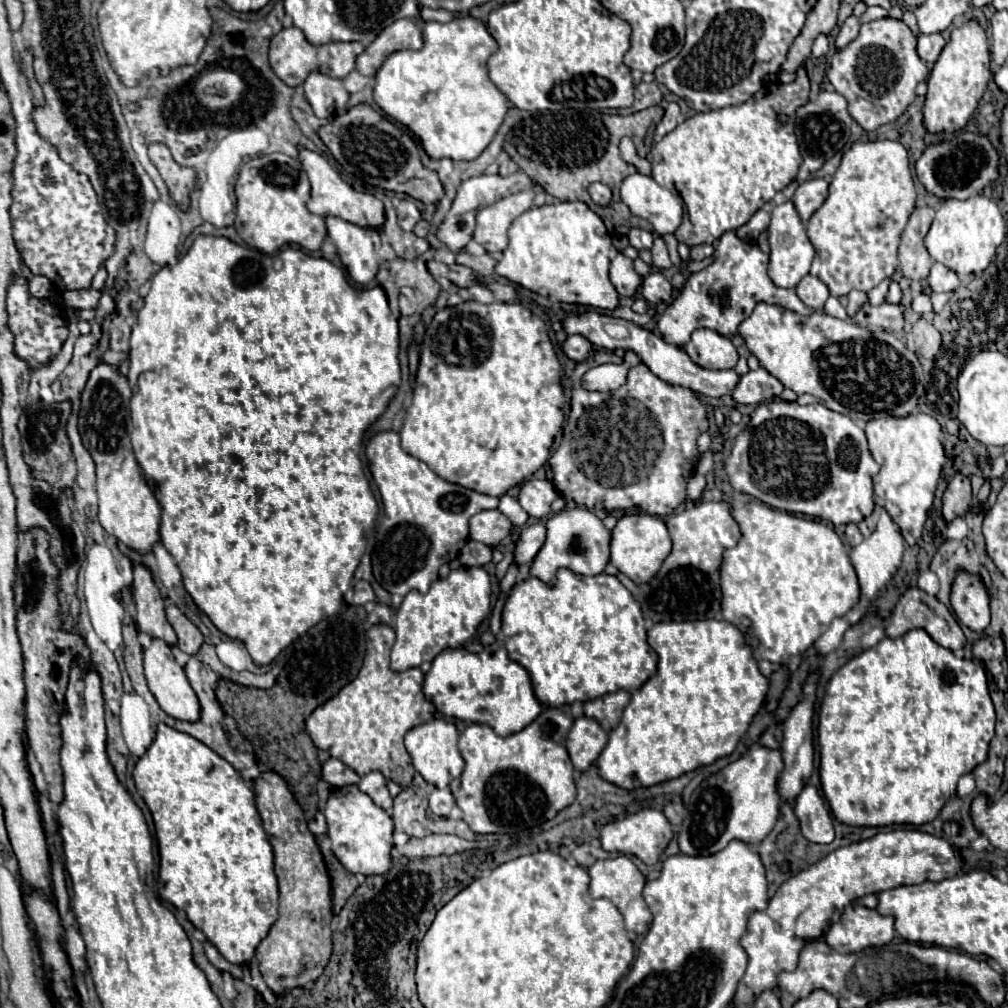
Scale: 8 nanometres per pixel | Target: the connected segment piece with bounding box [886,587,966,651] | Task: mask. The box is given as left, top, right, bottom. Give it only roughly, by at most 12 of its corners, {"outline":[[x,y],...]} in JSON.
{"outline":[[918,587],[900,595],[888,637],[924,629],[952,651],[966,641],[944,603]]}

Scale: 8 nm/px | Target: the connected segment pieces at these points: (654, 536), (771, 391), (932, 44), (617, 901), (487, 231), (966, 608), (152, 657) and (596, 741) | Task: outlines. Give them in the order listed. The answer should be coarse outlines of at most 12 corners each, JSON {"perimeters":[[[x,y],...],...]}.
{"perimeters":[[[624,515],[612,529],[610,563],[636,585],[670,555],[660,517]],[[764,367],[748,371],[732,391],[740,405],[758,405],[784,391]],[[940,33],[918,35],[924,63],[940,57],[946,41]],[[624,855],[588,869],[590,895],[610,899],[638,935],[652,913],[646,877]],[[518,191],[476,215],[474,241],[504,251],[510,223],[534,201]],[[960,569],[950,605],[972,631],[990,625],[982,577]],[[162,639],[144,651],[148,687],[166,715],[196,723],[198,697]],[[596,719],[574,721],[566,747],[574,767],[596,761],[608,733]]]}

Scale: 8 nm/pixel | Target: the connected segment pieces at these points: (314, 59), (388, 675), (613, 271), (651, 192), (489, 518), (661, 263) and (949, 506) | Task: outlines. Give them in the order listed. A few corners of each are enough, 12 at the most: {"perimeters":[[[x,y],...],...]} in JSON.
{"perimeters":[[[298,27],[270,39],[270,67],[290,87],[310,71],[344,79],[364,45],[312,45]],[[394,629],[366,633],[358,677],[316,707],[318,749],[402,789],[404,747],[436,707],[422,669],[390,669]],[[618,253],[610,281],[620,297],[632,297],[642,285],[634,261]],[[634,173],[620,187],[630,211],[658,235],[684,215],[680,195]],[[498,509],[470,519],[470,539],[496,547],[510,533]],[[662,237],[652,245],[652,267],[672,267]],[[956,473],[942,501],[946,521],[972,505],[970,479]]]}

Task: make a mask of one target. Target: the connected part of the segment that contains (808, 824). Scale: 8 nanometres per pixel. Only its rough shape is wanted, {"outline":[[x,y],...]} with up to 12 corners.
{"outline":[[812,785],[794,803],[812,843],[834,841],[832,815]]}

